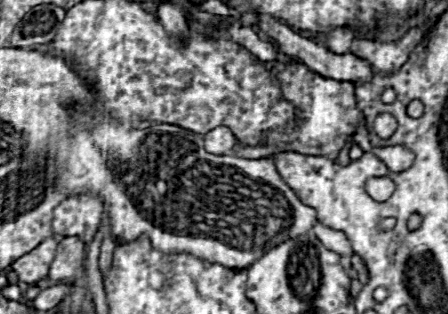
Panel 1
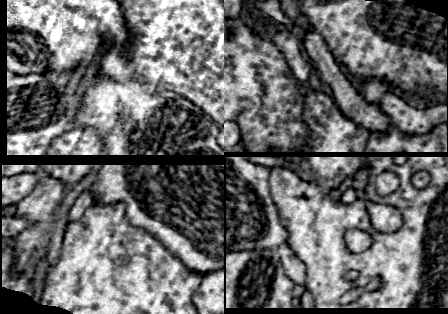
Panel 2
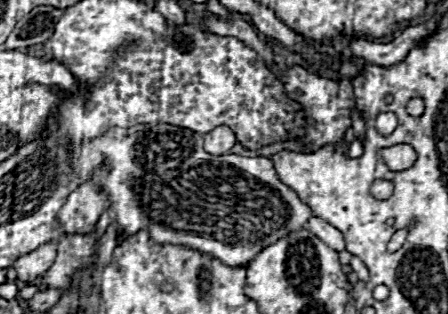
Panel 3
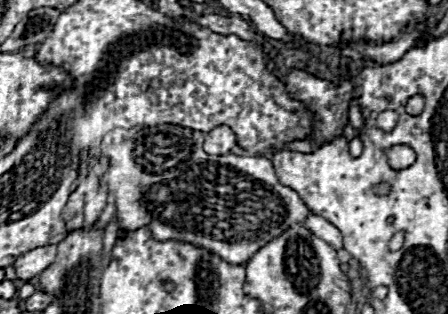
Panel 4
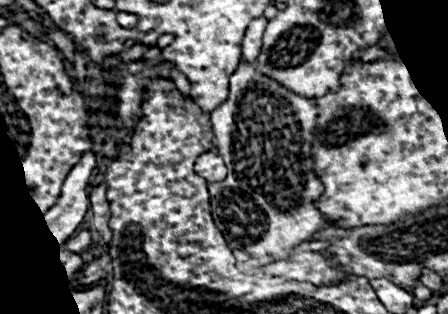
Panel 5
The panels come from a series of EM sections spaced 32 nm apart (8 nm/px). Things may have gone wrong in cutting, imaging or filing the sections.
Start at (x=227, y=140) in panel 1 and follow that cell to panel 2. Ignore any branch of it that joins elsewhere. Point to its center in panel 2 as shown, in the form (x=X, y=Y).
(x=226, y=134)

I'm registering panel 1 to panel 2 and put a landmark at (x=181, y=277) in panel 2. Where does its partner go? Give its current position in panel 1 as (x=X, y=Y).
(x=227, y=278)

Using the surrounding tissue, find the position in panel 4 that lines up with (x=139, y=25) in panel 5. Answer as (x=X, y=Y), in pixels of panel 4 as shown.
(x=378, y=128)

